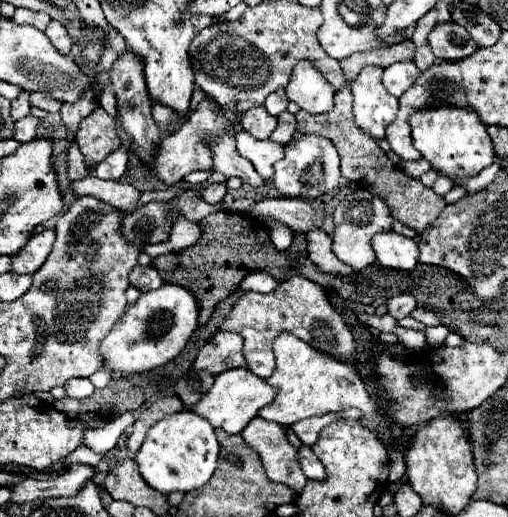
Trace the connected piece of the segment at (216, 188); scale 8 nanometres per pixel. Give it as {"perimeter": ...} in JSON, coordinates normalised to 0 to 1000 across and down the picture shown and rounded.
{"perimeter":[[[419,354],[419,358],[407,358],[407,362],[404,362],[404,369],[396,373],[396,385],[400,385],[404,393],[423,397],[423,393],[431,393],[431,389],[439,385],[443,373],[447,373],[447,358],[443,358],[443,354]]]}

